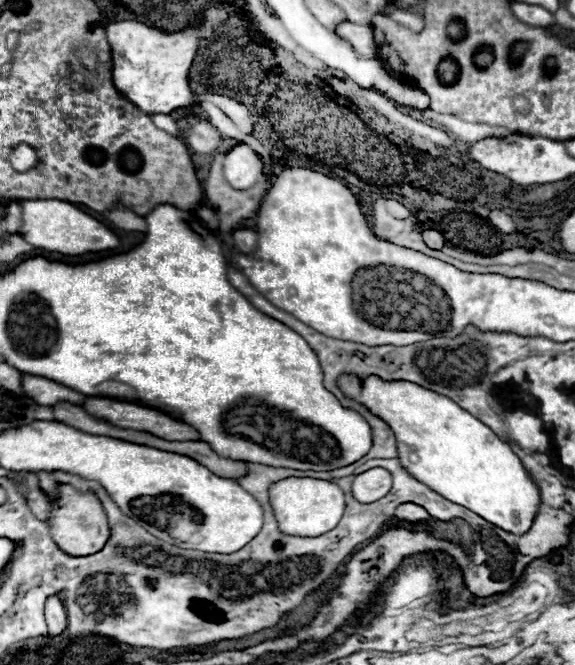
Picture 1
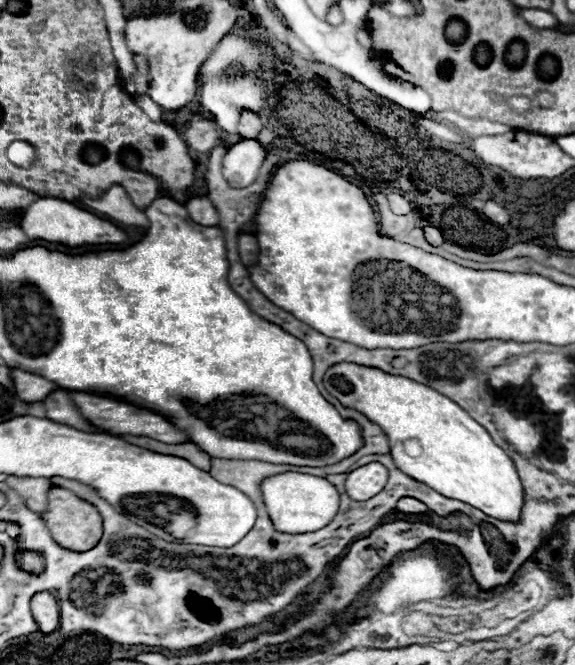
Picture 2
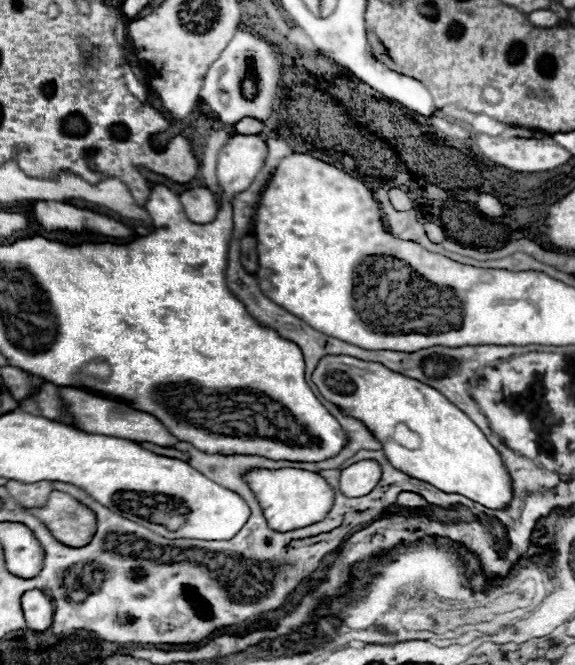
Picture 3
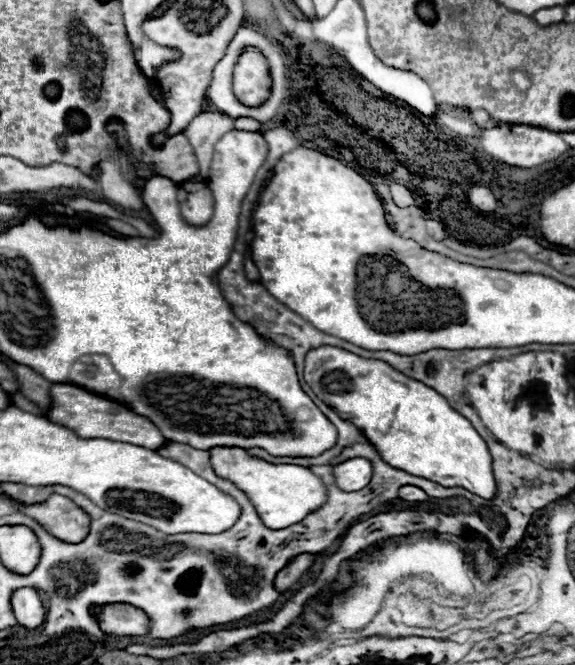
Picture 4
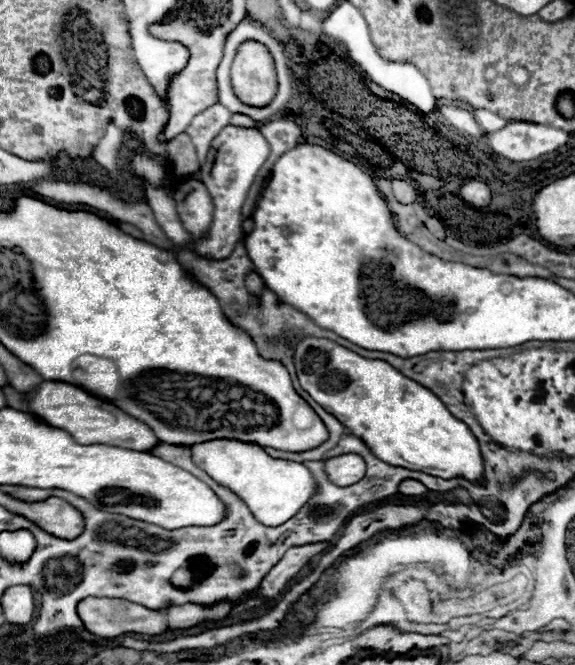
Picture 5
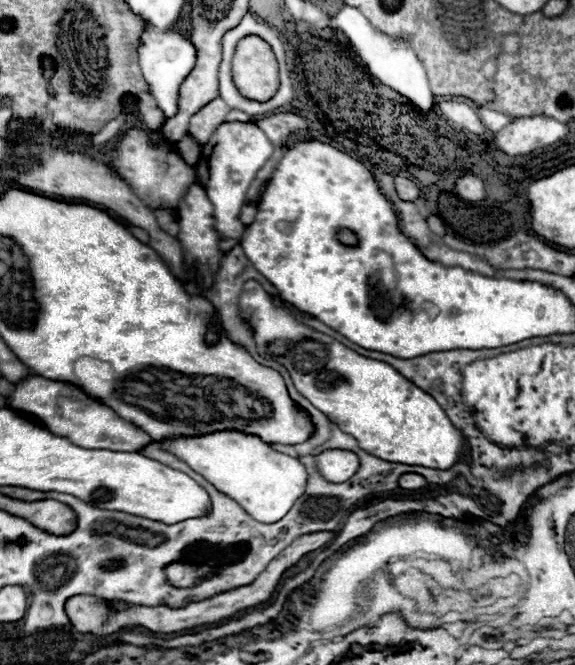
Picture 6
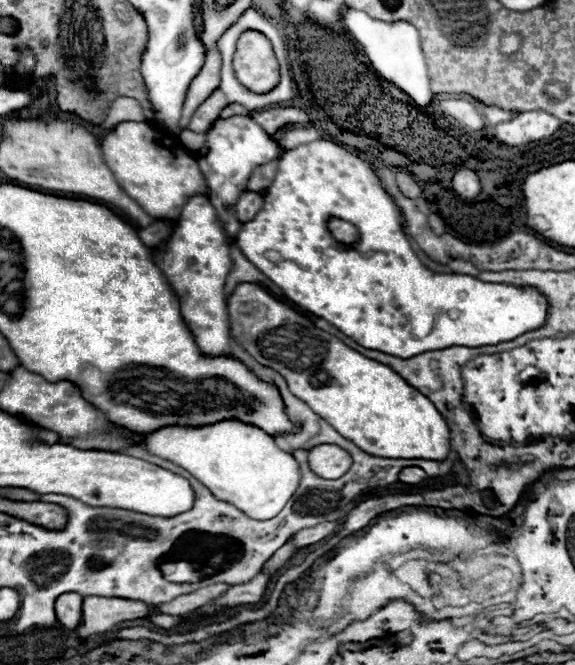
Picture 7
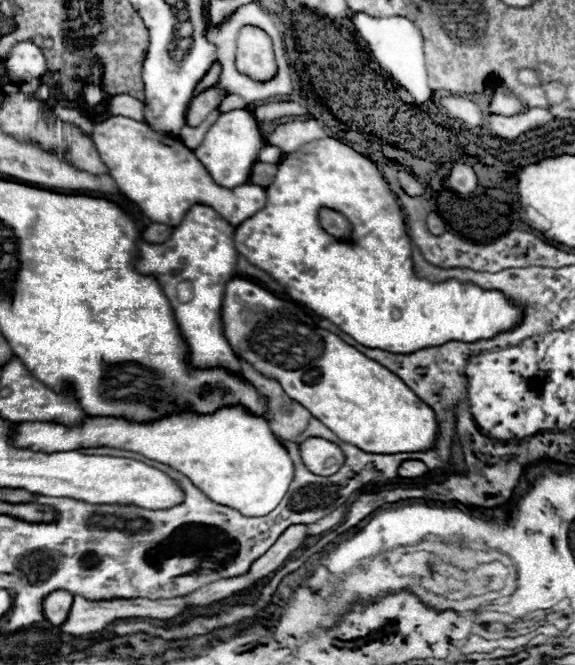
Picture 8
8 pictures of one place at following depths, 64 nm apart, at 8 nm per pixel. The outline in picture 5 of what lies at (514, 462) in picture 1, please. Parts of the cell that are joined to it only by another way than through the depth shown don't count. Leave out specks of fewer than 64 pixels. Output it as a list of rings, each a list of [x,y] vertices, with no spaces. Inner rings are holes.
[[[304,336],[294,348],[294,368],[300,388],[306,390],[326,412],[340,420],[356,438],[360,438],[370,448],[372,454],[376,454],[386,464],[422,470],[440,478],[464,476],[474,482],[482,476],[482,456],[470,428],[464,422],[456,420],[430,390],[412,382],[388,362],[362,358],[328,338]]]

